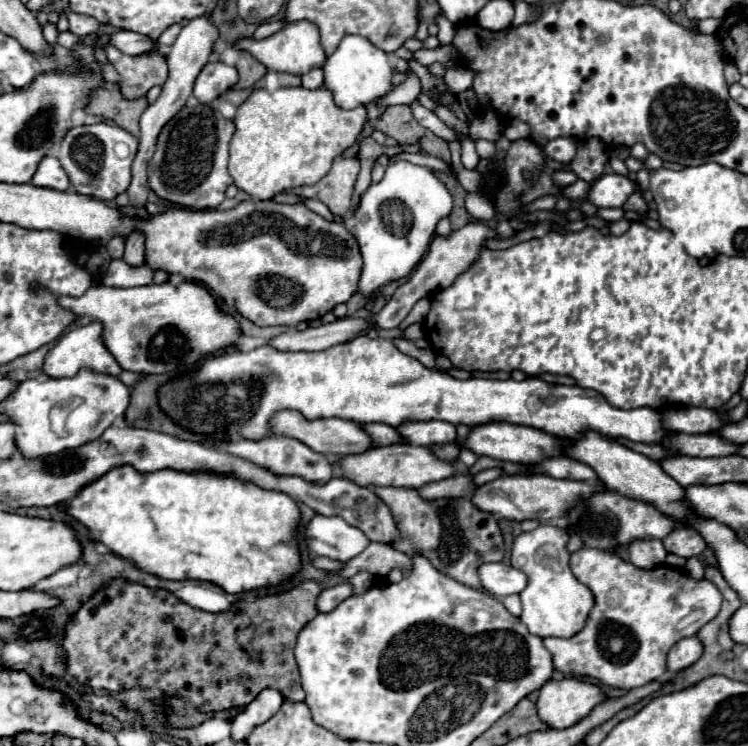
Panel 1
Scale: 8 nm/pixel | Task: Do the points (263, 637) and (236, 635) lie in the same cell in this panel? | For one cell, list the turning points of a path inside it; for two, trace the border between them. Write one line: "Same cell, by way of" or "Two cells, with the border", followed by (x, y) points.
Same cell, by way of (248, 647)

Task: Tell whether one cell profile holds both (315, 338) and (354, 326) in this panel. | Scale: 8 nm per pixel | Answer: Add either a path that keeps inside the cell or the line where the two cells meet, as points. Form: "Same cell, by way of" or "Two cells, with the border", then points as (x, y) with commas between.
Same cell, by way of (318, 340)

